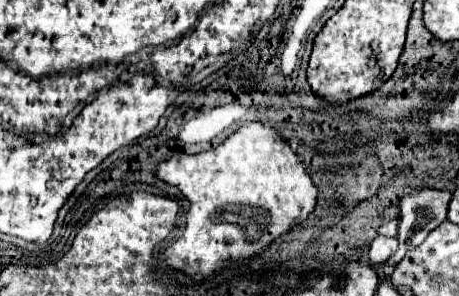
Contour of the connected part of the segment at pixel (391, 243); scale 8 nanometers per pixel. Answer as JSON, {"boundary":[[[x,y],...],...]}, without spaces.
{"boundary":[[[378,234],[378,236],[372,240],[372,244],[370,244],[370,252],[368,252],[370,262],[372,262],[372,264],[384,264],[384,262],[396,252],[396,246],[398,246],[398,240],[396,240],[396,238]]]}

